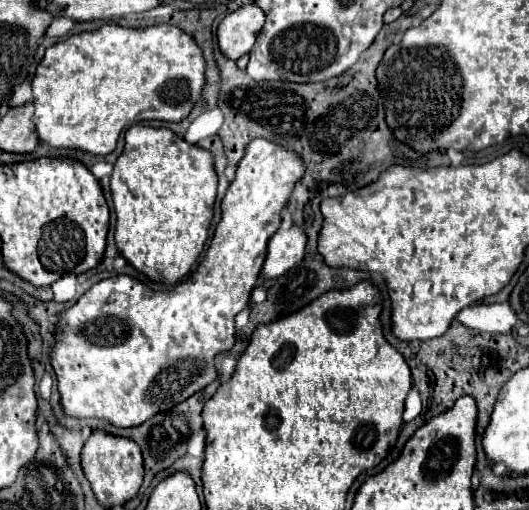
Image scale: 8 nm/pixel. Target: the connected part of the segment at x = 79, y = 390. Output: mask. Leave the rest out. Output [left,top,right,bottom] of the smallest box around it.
[52,137,306,427]

